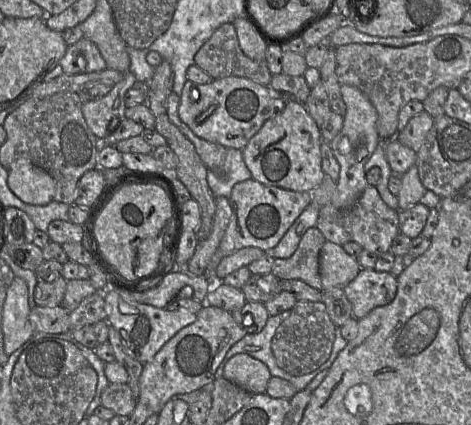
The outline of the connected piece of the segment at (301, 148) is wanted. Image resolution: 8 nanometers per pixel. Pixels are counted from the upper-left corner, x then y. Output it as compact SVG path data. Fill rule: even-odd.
M287 101L284 109L269 118L242 149L252 179L294 192L312 192L325 177L321 168L321 132L305 104Z

